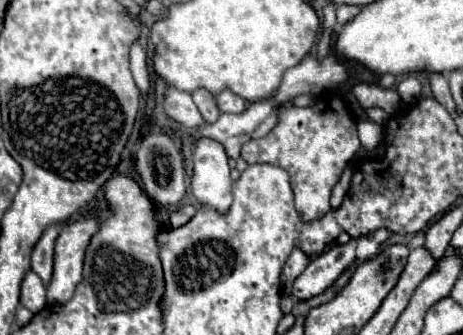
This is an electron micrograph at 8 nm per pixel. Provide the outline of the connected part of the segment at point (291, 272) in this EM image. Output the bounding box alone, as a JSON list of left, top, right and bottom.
[281,247,311,295]

